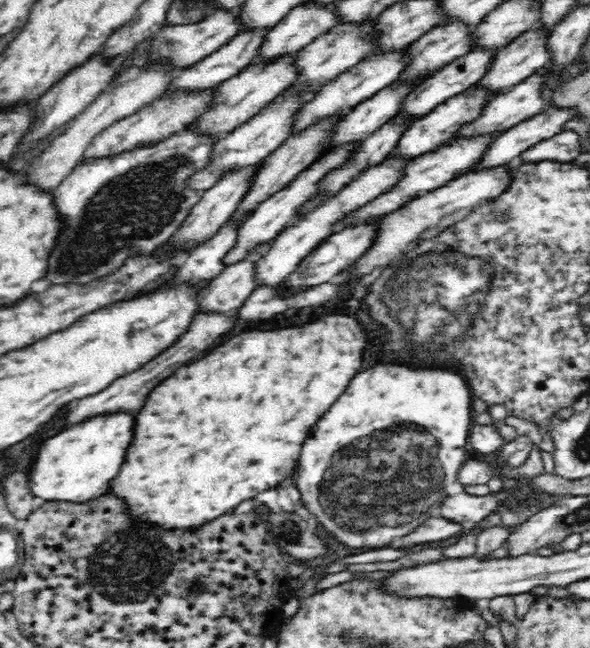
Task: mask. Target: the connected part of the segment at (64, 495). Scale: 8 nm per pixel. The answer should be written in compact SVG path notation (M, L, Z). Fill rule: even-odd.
M106 414L74 424L68 430L44 440L28 474L30 494L46 502L78 504L104 494L108 478L114 478L116 470L120 470L124 450L128 448L128 434L132 434L130 414Z

